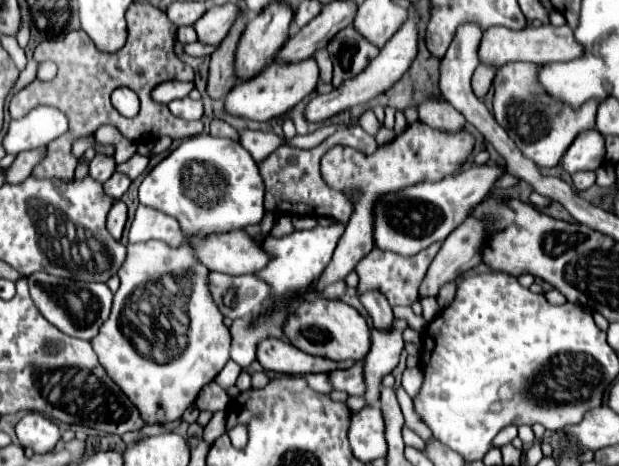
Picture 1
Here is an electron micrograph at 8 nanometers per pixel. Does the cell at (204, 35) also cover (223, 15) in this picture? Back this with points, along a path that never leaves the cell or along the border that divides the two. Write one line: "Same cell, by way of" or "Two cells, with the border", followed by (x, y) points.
Same cell, by way of (211, 24)

